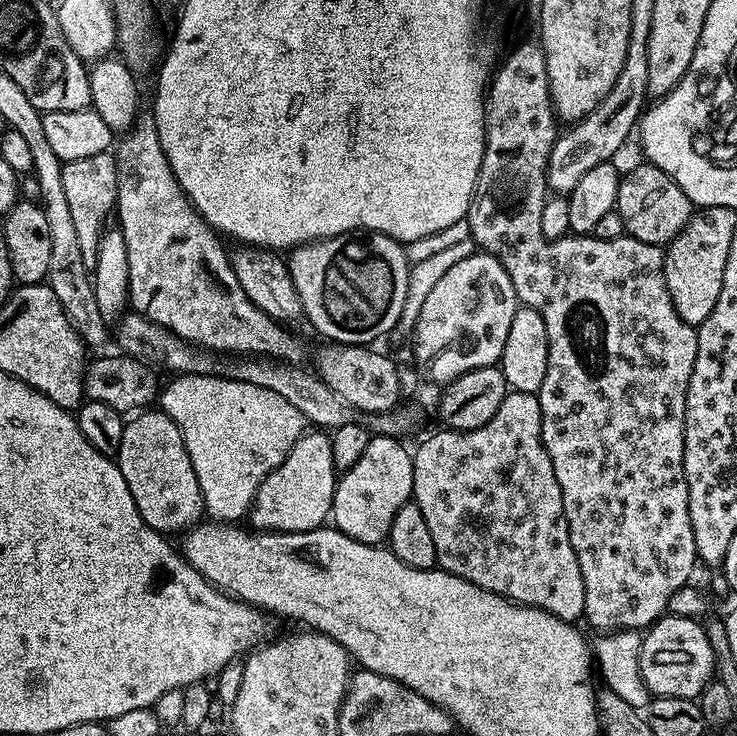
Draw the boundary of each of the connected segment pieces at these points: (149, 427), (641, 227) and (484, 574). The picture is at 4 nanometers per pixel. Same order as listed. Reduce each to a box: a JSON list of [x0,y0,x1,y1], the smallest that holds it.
[[114,410,205,534],[614,162,694,246],[412,391,584,622]]

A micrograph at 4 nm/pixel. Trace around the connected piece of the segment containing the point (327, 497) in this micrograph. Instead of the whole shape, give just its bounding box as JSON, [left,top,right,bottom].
[250,430,337,532]

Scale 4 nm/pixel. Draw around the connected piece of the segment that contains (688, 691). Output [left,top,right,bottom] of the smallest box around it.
[640,614,714,700]

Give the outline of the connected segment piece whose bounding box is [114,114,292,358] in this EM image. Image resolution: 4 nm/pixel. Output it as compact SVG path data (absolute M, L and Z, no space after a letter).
M150 114L138 116L136 123L121 140L124 141L114 148L118 174L114 216L120 219L118 227L126 238L126 254L130 258L128 299L131 311L168 327L190 343L212 348L218 353L287 357L287 352L292 348L291 334L284 332L283 323L270 319L266 313L258 310L258 306L254 306L254 302L250 302L250 298L246 298L246 290L242 290L232 269L229 253L226 248L224 252L220 245L221 237L200 217L200 211L192 205L178 178L174 178L174 170L162 150L162 142L158 142L156 119Z

